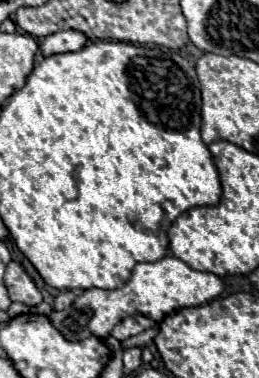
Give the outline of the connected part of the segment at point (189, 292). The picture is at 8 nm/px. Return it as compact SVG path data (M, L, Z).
M164 256L158 262L148 264L136 264L132 270L130 280L124 284L124 288L118 290L102 290L102 288L88 288L82 290L72 308L66 308L62 312L52 312L50 320L64 338L68 340L82 340L88 336L102 336L106 338L112 328L124 320L130 314L146 314L152 320L160 320L166 314L170 314L176 308L190 308L190 306L202 306L210 300L214 300L222 292L224 284L222 280L212 272L200 272L190 268L186 262Z

